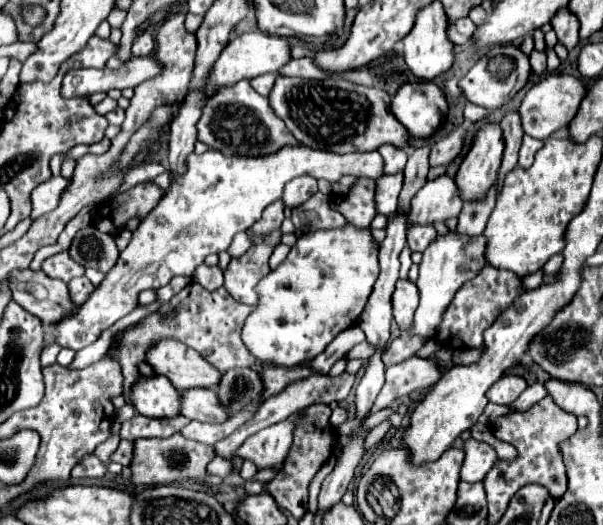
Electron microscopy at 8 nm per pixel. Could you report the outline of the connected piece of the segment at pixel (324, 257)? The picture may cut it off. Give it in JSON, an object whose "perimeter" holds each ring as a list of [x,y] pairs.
{"perimeter":[[[345,225],[343,229],[301,235],[291,247],[287,259],[257,285],[259,303],[245,321],[243,343],[255,355],[257,361],[269,361],[291,367],[295,363],[313,359],[331,343],[331,339],[335,339],[339,331],[357,323],[373,291],[377,275],[377,243],[371,237],[369,229],[355,229],[353,225]]]}

